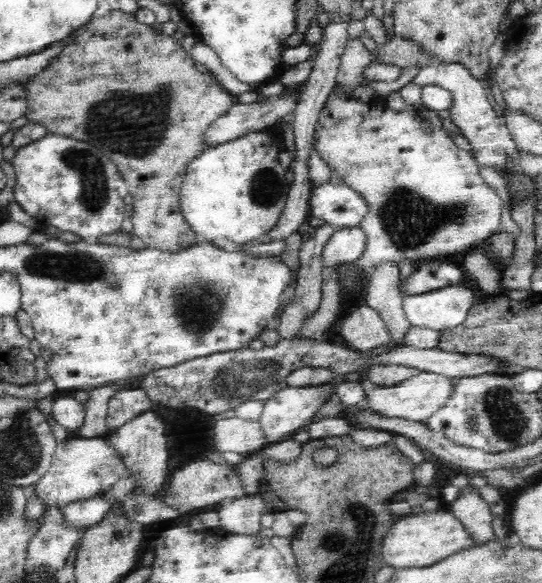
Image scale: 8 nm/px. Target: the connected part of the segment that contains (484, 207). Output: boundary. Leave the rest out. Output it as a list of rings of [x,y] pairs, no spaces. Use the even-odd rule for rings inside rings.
[[[350,38],[346,43],[346,49],[341,58],[340,73],[337,74],[336,87],[340,89],[340,93],[332,93],[329,95],[328,101],[325,101],[322,111],[319,114],[315,129],[315,139],[313,149],[318,152],[318,156],[322,158],[326,164],[332,169],[335,179],[348,185],[351,189],[354,189],[360,196],[367,202],[366,217],[362,217],[360,222],[361,228],[366,232],[366,253],[360,256],[356,261],[350,263],[350,266],[358,272],[364,272],[366,270],[372,270],[374,265],[378,263],[386,263],[386,261],[392,261],[394,263],[400,263],[404,259],[410,259],[415,265],[430,260],[433,258],[445,257],[456,253],[462,253],[466,249],[473,249],[476,246],[476,241],[484,241],[494,234],[500,226],[500,219],[502,219],[502,199],[500,195],[494,190],[490,189],[488,183],[482,178],[480,174],[479,165],[476,160],[470,155],[469,151],[462,150],[454,144],[454,140],[450,138],[446,129],[442,124],[443,114],[428,109],[422,101],[416,104],[408,105],[403,112],[396,112],[389,108],[386,104],[375,104],[375,103],[360,103],[360,101],[354,101],[354,99],[348,99],[348,93],[356,87],[356,83],[362,79],[362,69],[372,63],[372,53],[368,53],[368,49],[364,46],[360,38]]]

